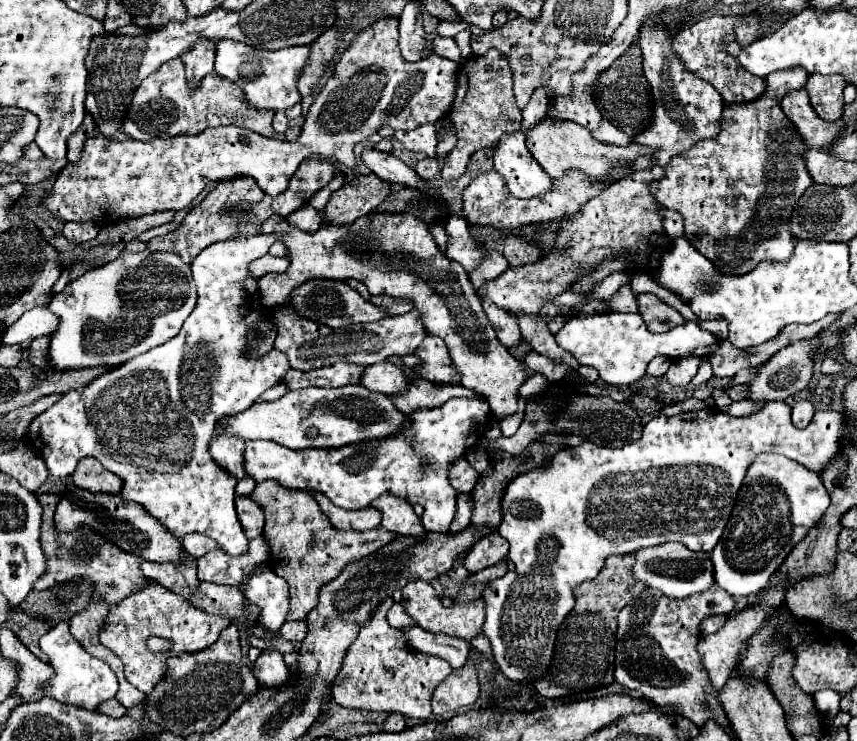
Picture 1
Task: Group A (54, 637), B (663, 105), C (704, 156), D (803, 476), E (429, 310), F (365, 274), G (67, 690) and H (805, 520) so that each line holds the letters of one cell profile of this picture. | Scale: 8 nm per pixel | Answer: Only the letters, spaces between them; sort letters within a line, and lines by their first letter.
A G
B
C
D H
E F

